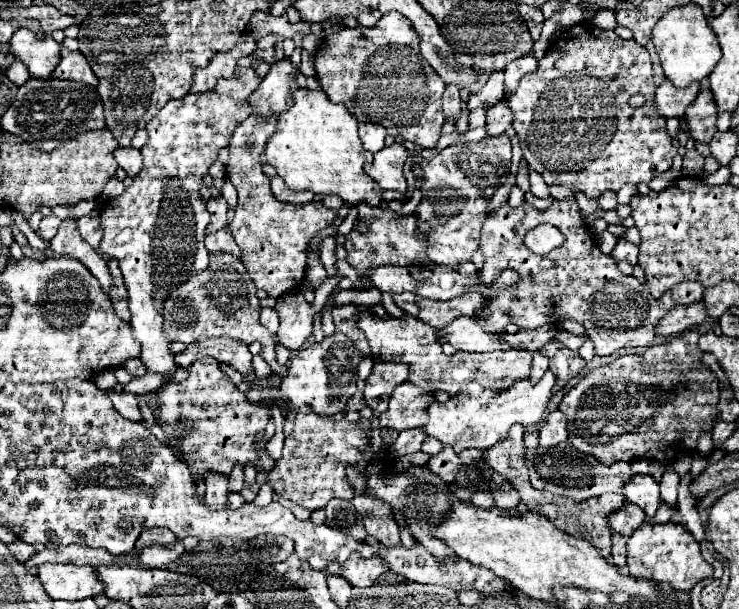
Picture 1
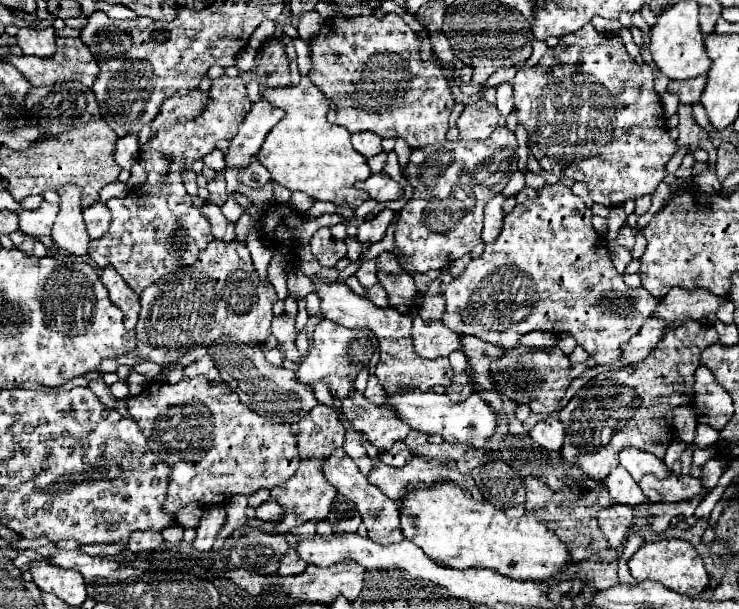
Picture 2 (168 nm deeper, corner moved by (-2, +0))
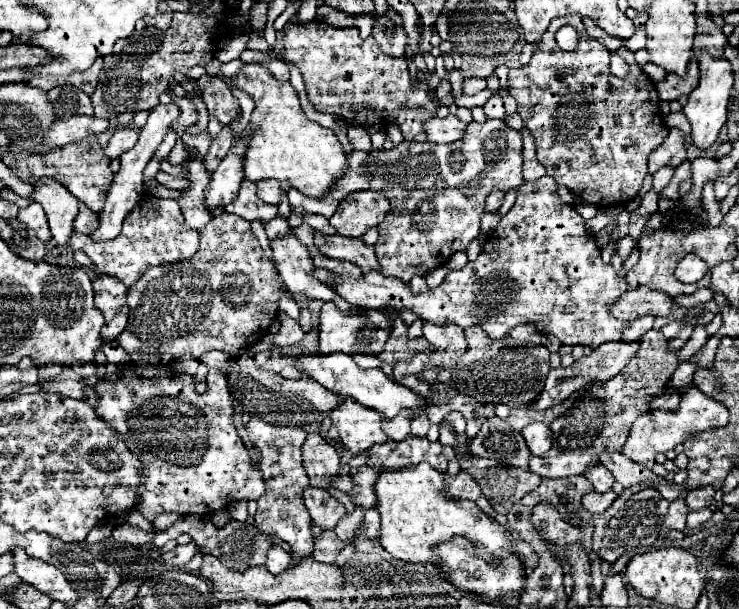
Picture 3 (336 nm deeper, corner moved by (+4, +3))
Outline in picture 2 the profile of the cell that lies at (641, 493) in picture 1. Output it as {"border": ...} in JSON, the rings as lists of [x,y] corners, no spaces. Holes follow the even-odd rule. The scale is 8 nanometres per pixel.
{"border":[[[614,467],[614,471],[610,471],[610,475],[604,479],[604,485],[608,487],[614,503],[624,503],[632,507],[646,503],[646,495],[642,495],[640,485],[622,467]]]}

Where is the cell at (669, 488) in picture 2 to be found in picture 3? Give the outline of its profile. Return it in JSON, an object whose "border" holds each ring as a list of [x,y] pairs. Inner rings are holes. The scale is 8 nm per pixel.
{"border":[[[604,452],[604,456],[600,458],[600,462],[616,476],[616,480],[628,488],[628,486],[636,486],[642,482],[652,482],[652,484],[662,484],[666,482],[664,478],[656,476],[650,468],[644,468],[632,460],[628,460],[624,454],[620,452]]]}

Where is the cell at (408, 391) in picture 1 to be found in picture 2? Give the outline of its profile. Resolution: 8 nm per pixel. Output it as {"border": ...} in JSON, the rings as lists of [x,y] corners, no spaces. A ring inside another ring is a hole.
{"border":[[[352,391],[342,401],[342,413],[350,425],[366,435],[366,439],[380,451],[386,453],[396,441],[404,441],[410,427],[398,419],[396,411],[388,405],[370,403],[360,391]]]}

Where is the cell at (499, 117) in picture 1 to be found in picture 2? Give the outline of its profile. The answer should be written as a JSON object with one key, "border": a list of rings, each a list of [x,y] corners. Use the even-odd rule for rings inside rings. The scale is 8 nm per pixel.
{"border":[[[480,99],[476,103],[466,105],[462,115],[456,119],[456,127],[460,133],[460,139],[474,141],[474,139],[486,139],[498,127],[498,109],[496,105]]]}

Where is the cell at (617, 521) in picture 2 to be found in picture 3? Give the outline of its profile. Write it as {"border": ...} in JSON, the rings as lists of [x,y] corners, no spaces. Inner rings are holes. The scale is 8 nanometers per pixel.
{"border":[[[590,492],[584,496],[582,504],[588,512],[592,514],[602,514],[604,510],[608,510],[612,506],[612,502],[616,500],[616,492],[606,492],[606,494],[600,494],[600,492]]]}

